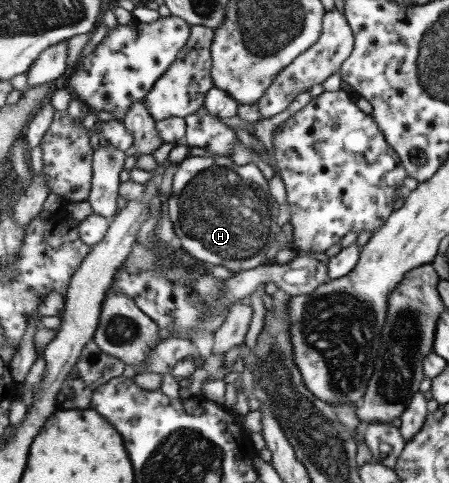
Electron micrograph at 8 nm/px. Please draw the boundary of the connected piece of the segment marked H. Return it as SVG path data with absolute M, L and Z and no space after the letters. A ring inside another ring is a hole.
M212 155L212 157L187 157L177 164L173 178L173 189L168 196L169 217L175 226L180 248L187 250L198 261L208 265L224 266L236 274L265 266L268 262L265 251L274 239L278 229L276 224L277 203L268 190L267 180L260 173L262 170L254 163L236 164L230 157Z

